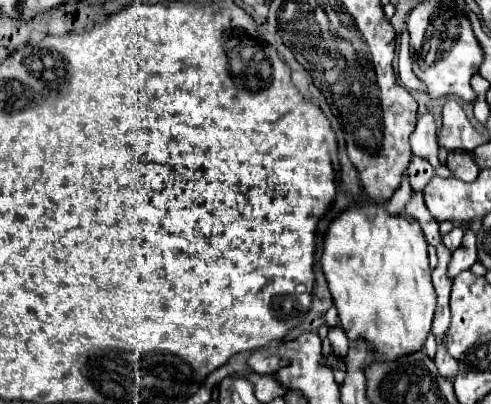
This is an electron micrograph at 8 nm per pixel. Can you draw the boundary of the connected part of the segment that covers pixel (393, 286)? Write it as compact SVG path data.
M372 201L340 211L338 217L330 221L324 235L322 269L330 285L334 305L338 307L340 323L350 341L364 337L382 359L396 359L422 349L432 325L436 293L430 281L428 243L416 219L410 219L406 213L390 215L386 205L376 205Z

